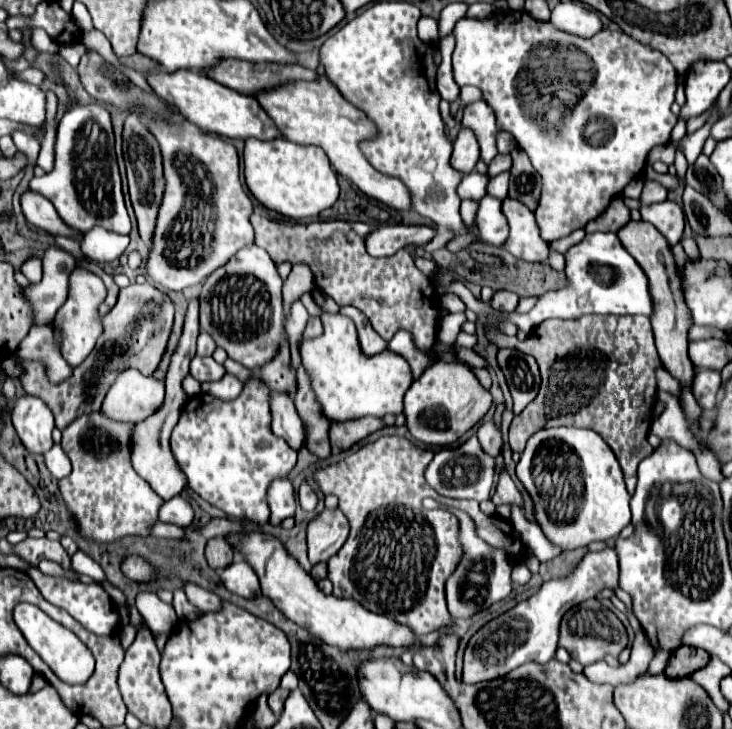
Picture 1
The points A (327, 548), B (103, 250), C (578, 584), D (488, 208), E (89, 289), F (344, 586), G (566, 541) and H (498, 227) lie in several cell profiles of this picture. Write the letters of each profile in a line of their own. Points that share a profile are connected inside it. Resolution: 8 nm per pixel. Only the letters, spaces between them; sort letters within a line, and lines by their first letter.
A
B
C
D H
E
F
G

